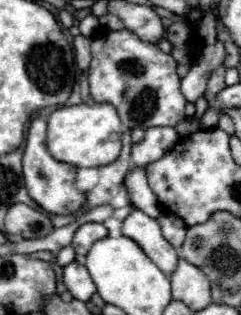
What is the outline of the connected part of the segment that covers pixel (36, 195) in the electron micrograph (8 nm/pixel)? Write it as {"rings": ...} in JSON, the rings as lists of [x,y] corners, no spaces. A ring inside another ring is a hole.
{"rings":[[[36,117],[30,123],[22,165],[24,165],[24,181],[28,187],[28,193],[42,209],[46,209],[48,213],[66,215],[66,213],[76,213],[82,207],[86,193],[74,189],[74,185],[72,185],[76,167],[52,159],[52,155],[46,149],[46,119],[42,119],[42,117]]]}

